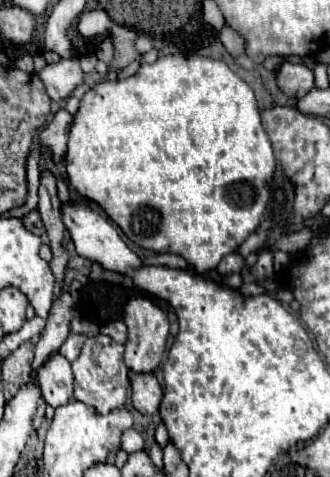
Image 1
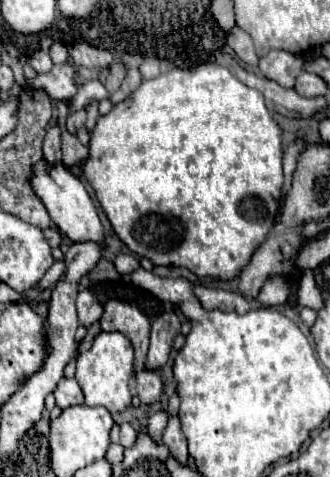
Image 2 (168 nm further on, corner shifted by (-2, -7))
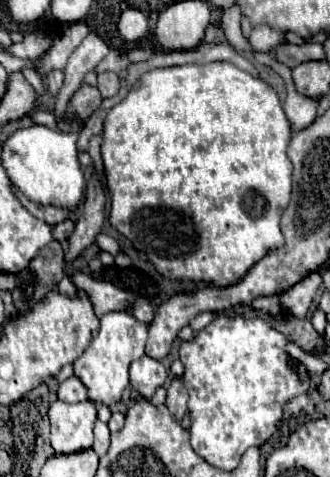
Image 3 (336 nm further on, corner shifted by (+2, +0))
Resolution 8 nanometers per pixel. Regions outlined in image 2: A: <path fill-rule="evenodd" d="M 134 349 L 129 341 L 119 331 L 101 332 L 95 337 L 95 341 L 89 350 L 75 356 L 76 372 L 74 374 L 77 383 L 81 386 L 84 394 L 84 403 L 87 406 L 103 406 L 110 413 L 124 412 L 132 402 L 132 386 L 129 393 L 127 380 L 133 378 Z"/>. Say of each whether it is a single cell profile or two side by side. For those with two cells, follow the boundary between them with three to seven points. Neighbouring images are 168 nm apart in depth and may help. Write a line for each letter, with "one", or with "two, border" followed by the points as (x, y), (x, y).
A: one

